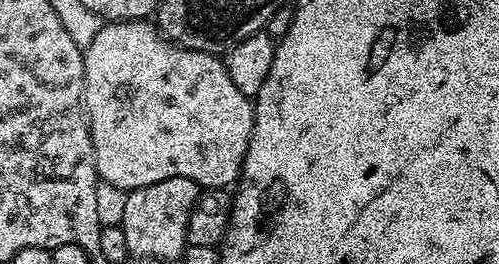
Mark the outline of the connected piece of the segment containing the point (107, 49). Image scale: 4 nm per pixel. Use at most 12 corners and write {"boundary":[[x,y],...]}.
{"boundary":[[147,19],[83,50],[100,182],[239,180],[255,118]]}

